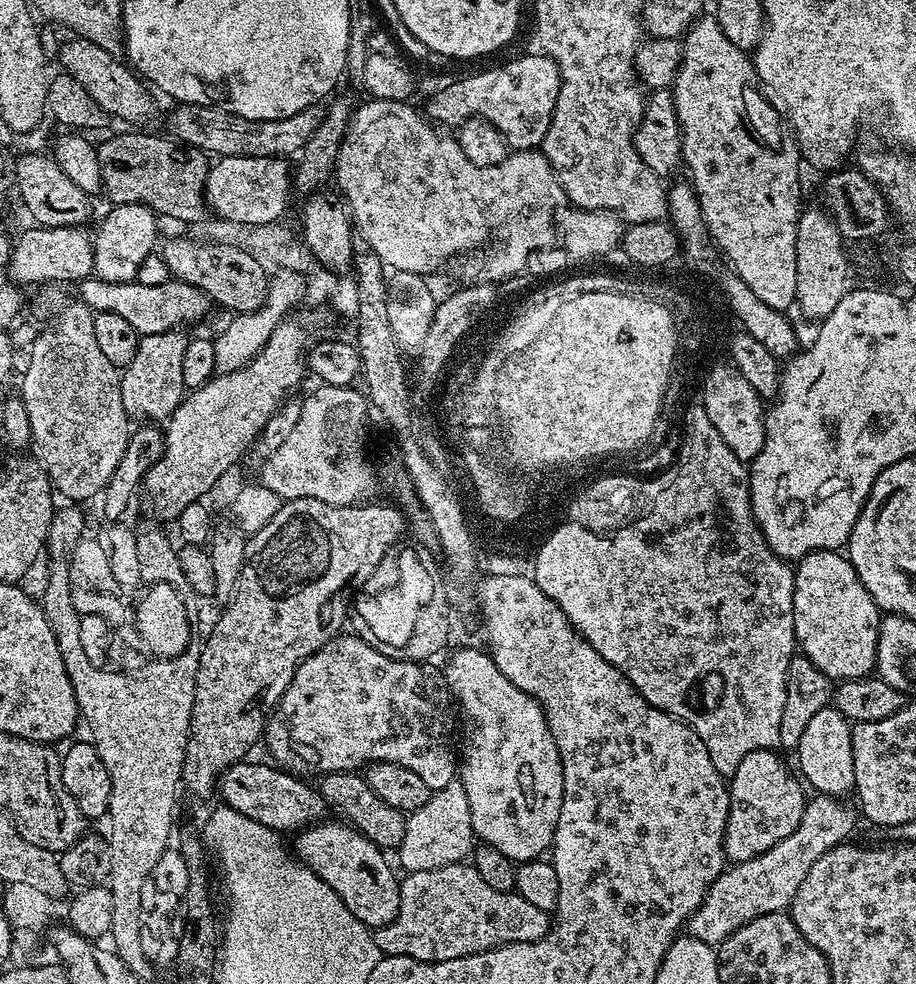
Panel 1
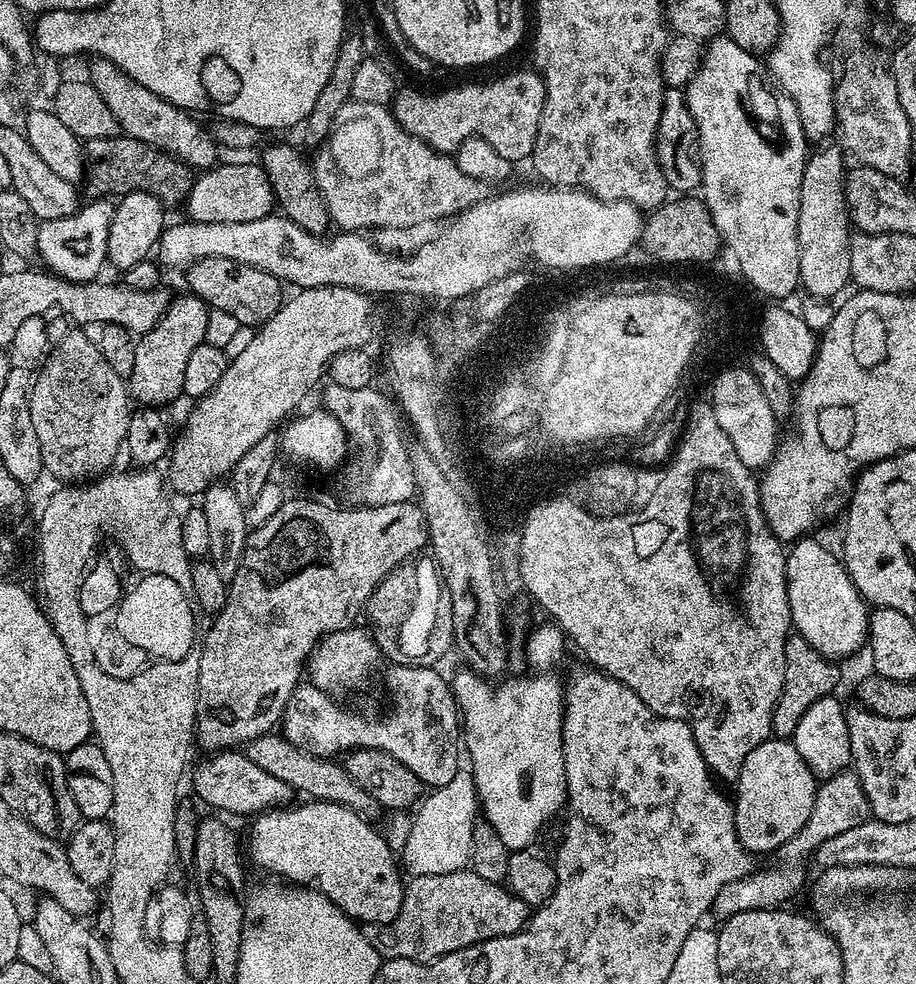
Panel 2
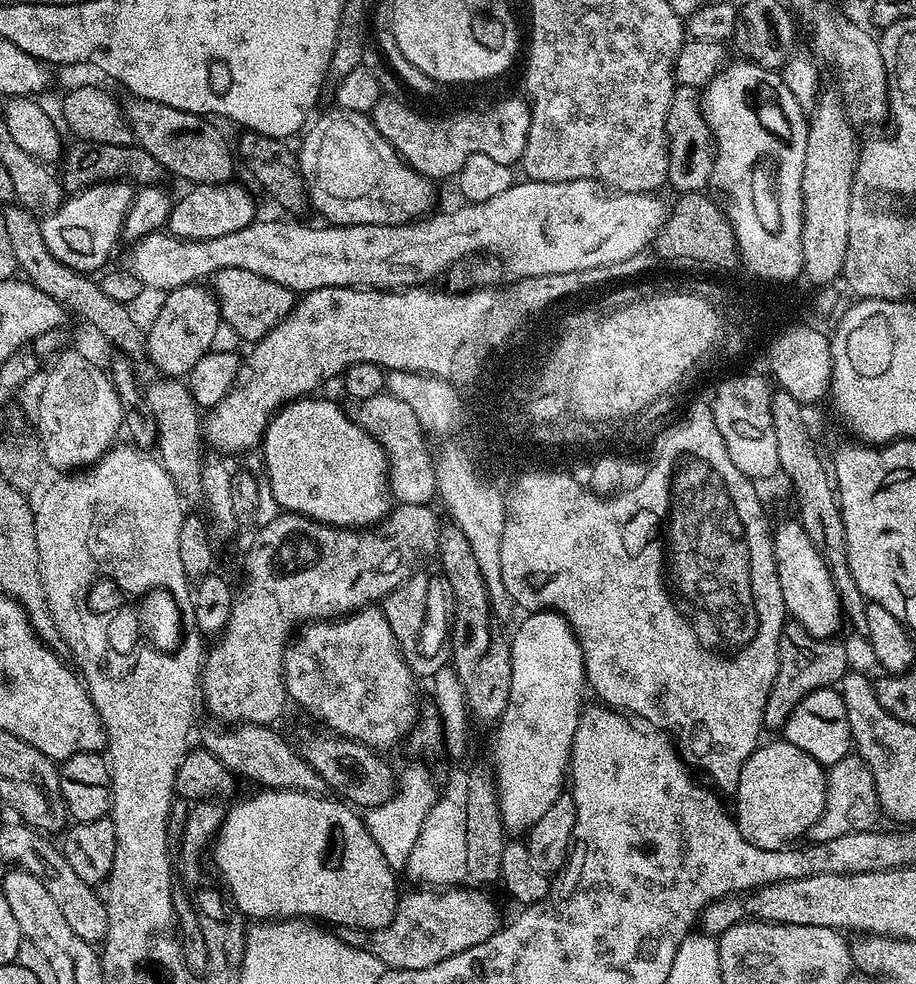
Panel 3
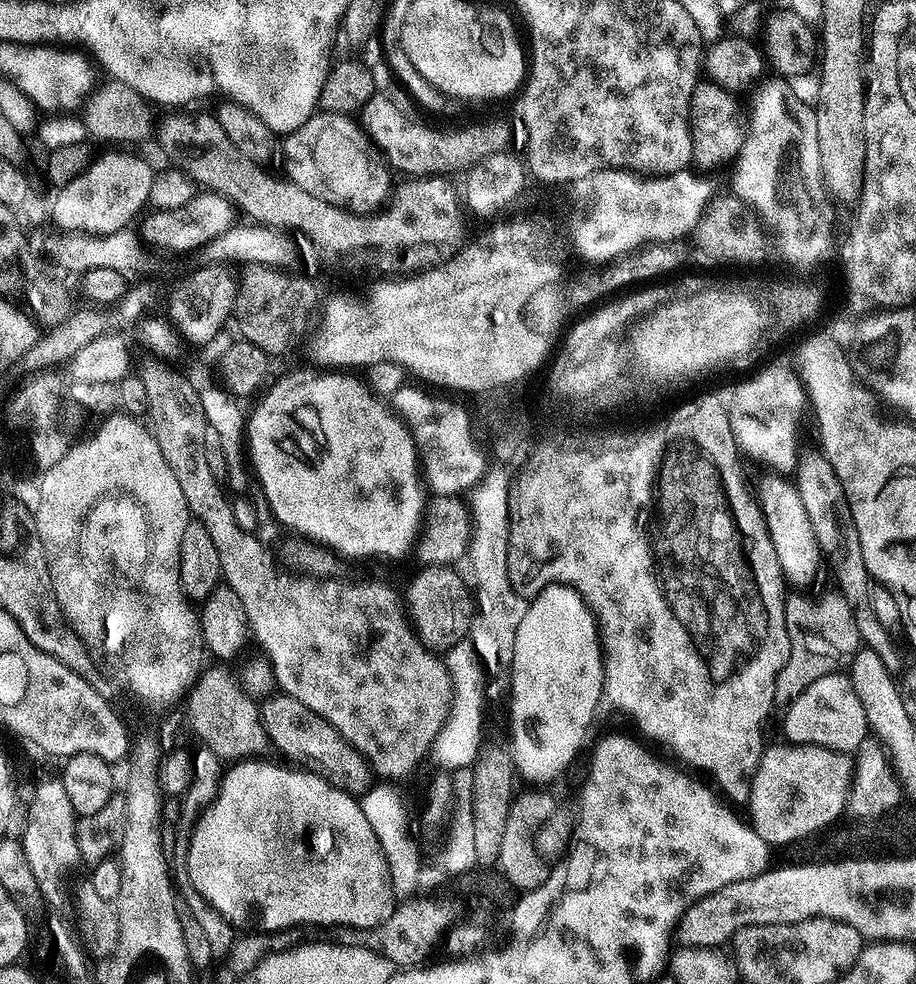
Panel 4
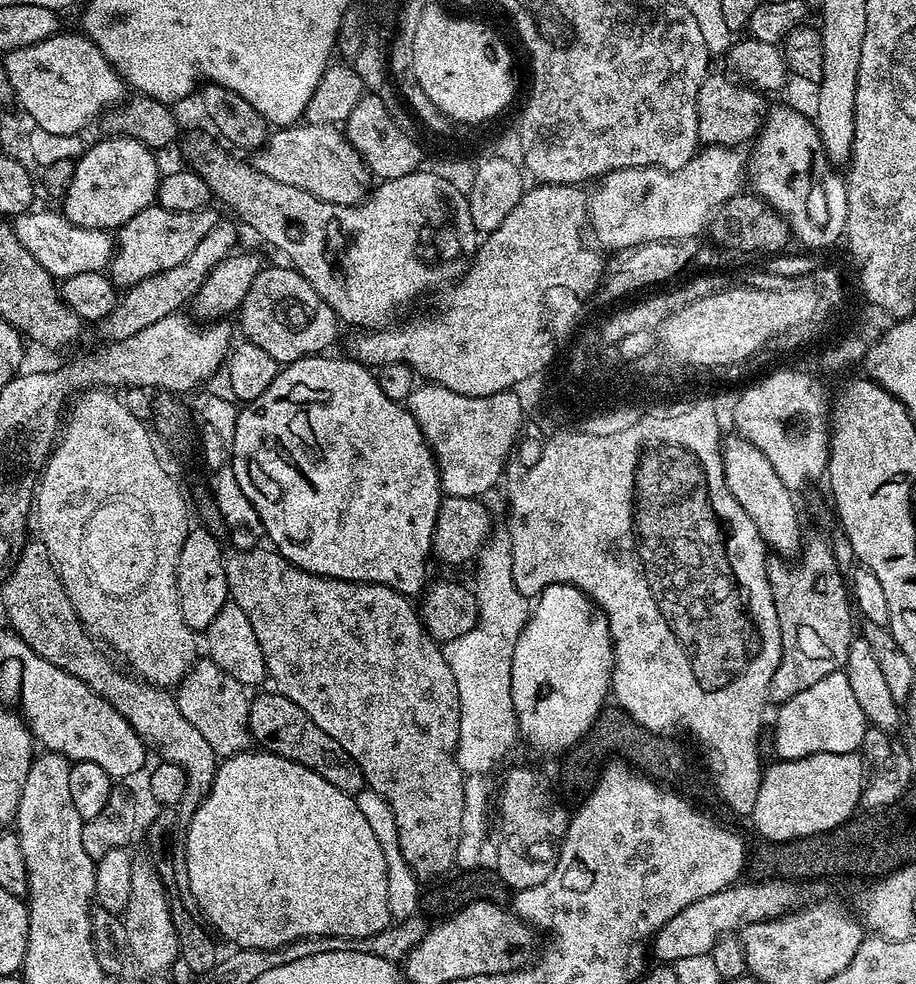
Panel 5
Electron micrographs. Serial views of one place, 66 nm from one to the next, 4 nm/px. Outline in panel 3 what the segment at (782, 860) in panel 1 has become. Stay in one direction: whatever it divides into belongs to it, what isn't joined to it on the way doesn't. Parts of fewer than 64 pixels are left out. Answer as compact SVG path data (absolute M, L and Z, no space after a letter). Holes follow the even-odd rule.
M849 754L838 763L827 769L828 785L826 786L826 806L814 822L814 826L807 832L809 841L842 838L842 834L851 832L867 832L875 829L876 815L881 815L878 794L875 792L874 778L864 760L857 754Z

